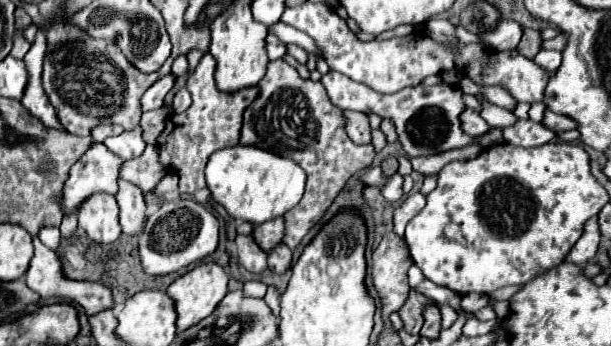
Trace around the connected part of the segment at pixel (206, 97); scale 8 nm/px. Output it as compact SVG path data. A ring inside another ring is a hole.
M209 53L203 55L193 75L187 79L187 89L193 97L193 103L183 113L171 113L165 121L165 129L157 137L157 149L159 149L159 163L167 171L175 171L179 175L179 193L195 193L197 189L205 187L203 169L213 151L219 151L223 147L233 147L239 143L239 131L243 123L243 111L245 107L255 99L257 89L241 89L233 95L223 95L215 87L215 59Z

